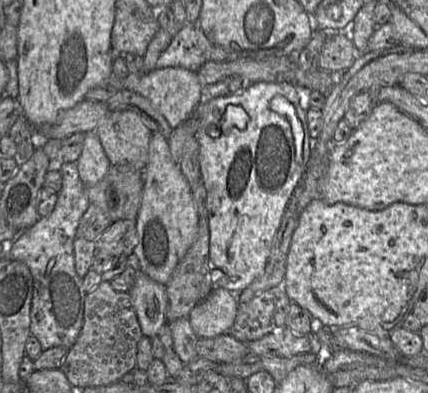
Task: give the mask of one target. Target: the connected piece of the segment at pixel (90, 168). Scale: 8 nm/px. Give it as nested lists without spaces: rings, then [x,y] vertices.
[[[95,131],[85,133],[82,151],[76,160],[79,178],[86,188],[96,185],[108,171],[107,159]]]

